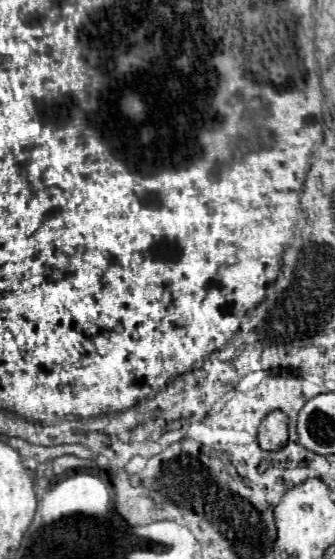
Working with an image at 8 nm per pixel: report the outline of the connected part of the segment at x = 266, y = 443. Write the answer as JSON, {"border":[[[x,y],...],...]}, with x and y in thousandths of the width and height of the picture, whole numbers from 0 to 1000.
{"border":[[[836,735],[800,739],[770,767],[770,792],[788,807],[824,807],[842,803],[860,789],[860,746]]]}

